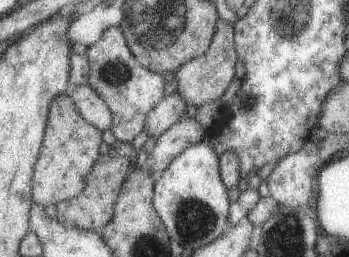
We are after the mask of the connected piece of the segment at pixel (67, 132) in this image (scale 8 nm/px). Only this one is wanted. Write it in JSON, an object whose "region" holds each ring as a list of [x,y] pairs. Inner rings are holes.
{"region":[[[61,94],[59,98],[55,98],[51,102],[47,130],[45,130],[39,160],[37,160],[35,172],[33,172],[31,196],[33,196],[35,204],[49,206],[49,204],[57,204],[65,198],[73,198],[80,193],[89,170],[100,155],[101,134],[102,132],[98,128],[89,124],[81,116],[69,95]]]}

